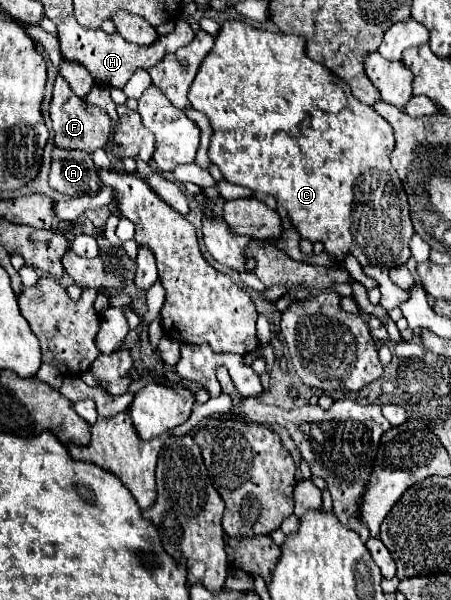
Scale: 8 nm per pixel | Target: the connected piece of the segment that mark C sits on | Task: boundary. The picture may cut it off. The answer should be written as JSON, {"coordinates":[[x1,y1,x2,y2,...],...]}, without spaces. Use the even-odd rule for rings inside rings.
{"coordinates":[[226,21,222,25,218,37,214,39,212,51,200,65,200,71,190,87,190,93,188,93,192,107,210,119,210,125,214,131,210,149,208,149,208,157,222,171,226,181,230,181,234,185,248,187,252,191,262,191,262,193,272,195,276,199,276,203,288,211,288,215,290,215,288,219,290,219,292,227,298,231,298,235,312,243,320,241,324,245,324,253,334,257,334,261,344,263,346,255,352,255,358,259,358,263,362,267,366,267,366,265,376,265,376,267,384,267,384,269,402,267,410,259,410,239,414,235,414,227,410,221,410,207,408,207,406,191,400,183,398,173,390,165,390,153,394,151,394,133,390,129,390,123,384,121,370,105,362,105,358,99,354,99,350,93,350,87,340,77,336,77,330,69,326,69,326,65,312,61,304,53,304,45,306,45,304,37,270,33,264,29,256,29,244,21]]}

